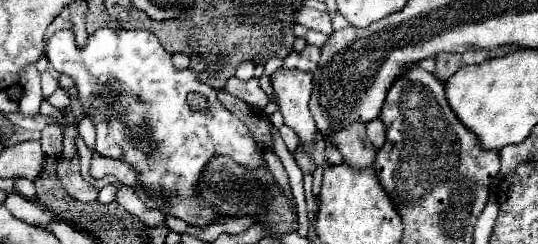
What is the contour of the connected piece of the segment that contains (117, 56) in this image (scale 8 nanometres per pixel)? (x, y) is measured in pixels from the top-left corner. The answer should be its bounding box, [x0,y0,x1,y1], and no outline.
[46,29,266,227]

